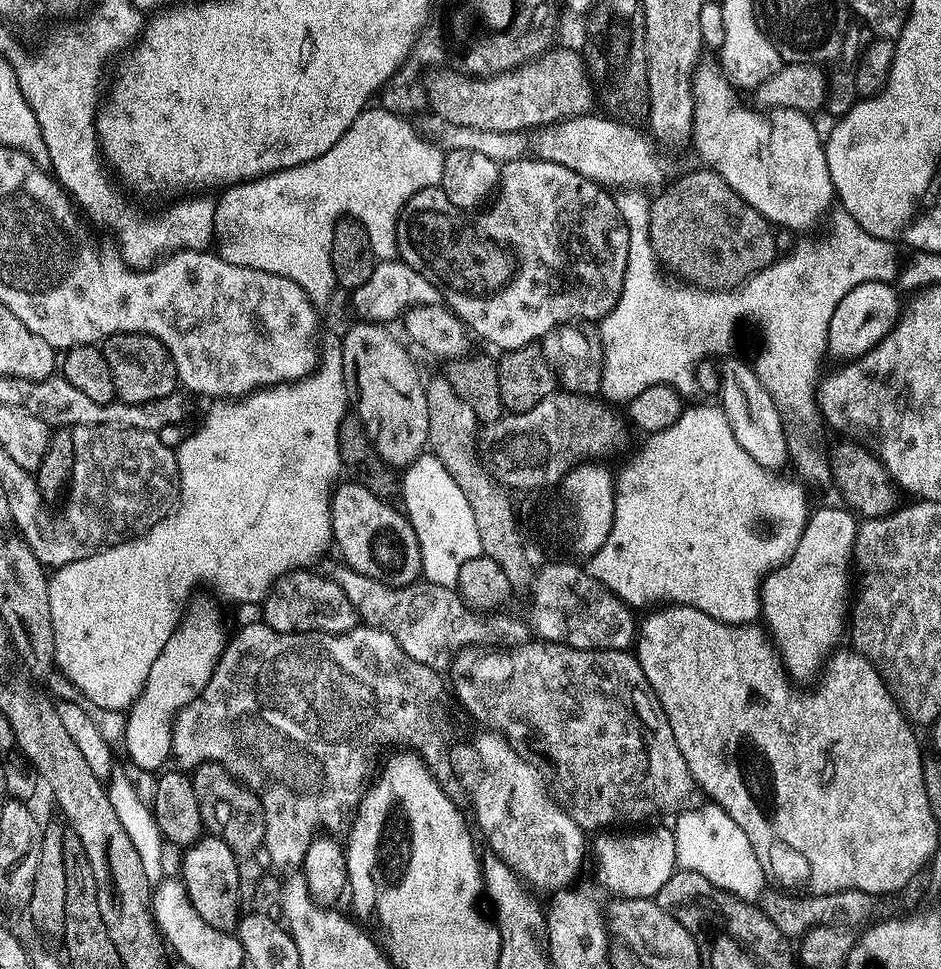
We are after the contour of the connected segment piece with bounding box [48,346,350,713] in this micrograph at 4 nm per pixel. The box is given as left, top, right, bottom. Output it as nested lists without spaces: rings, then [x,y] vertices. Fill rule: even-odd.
[[[338,346],[332,348],[325,347],[322,352],[321,361],[315,372],[304,377],[302,380],[296,380],[293,384],[277,384],[265,390],[257,390],[243,398],[235,399],[233,402],[220,402],[224,404],[216,404],[204,416],[204,425],[197,430],[193,436],[185,435],[181,439],[180,444],[174,449],[176,454],[176,461],[178,462],[178,470],[180,471],[180,499],[171,516],[167,516],[162,522],[158,522],[158,526],[154,526],[149,532],[145,532],[142,536],[137,536],[135,540],[128,540],[125,544],[115,544],[112,548],[104,548],[100,552],[90,554],[90,558],[82,558],[78,562],[70,562],[66,566],[55,569],[48,577],[48,593],[50,594],[50,622],[54,630],[54,650],[52,651],[52,659],[55,667],[60,667],[60,672],[93,704],[96,708],[105,708],[108,712],[120,712],[131,708],[132,704],[138,698],[138,694],[144,689],[144,679],[150,674],[150,666],[154,666],[154,658],[158,658],[158,654],[162,654],[162,646],[166,646],[166,642],[170,637],[176,633],[177,628],[180,627],[182,621],[185,619],[184,607],[188,604],[188,599],[192,596],[192,591],[195,590],[199,584],[212,584],[212,588],[224,600],[233,600],[233,605],[242,603],[261,603],[264,597],[268,595],[269,590],[272,589],[273,584],[282,576],[287,576],[288,573],[297,570],[307,569],[310,564],[314,563],[324,551],[327,550],[328,544],[333,543],[332,538],[332,500],[331,494],[334,490],[334,485],[337,483],[336,475],[341,475],[342,465],[340,462],[340,451],[338,450],[338,426],[344,421],[344,417],[350,408],[350,389],[344,385],[344,369],[340,367],[340,359],[342,358],[342,350]]]

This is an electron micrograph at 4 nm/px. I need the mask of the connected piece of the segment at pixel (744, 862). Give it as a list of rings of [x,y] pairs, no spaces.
[[[711,802],[705,803],[705,805],[705,808],[693,806],[675,817],[677,865],[685,872],[702,874],[702,878],[706,878],[710,884],[726,893],[735,894],[740,900],[759,901],[766,888],[766,877],[758,862],[758,854],[754,854],[754,846],[750,846],[750,838],[746,838],[746,834],[742,834],[742,826],[738,826],[738,822],[734,822],[734,818],[730,818],[730,814],[726,814],[726,810],[722,810]]]

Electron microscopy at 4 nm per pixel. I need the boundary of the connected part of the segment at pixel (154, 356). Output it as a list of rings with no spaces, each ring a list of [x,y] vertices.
[[[119,332],[103,341],[102,351],[114,377],[116,400],[121,404],[145,404],[177,391],[176,367],[162,342],[145,332]]]

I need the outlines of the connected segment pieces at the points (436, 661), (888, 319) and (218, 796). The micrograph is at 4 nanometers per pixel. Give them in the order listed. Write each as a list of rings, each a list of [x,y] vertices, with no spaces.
[[[343,562],[330,565],[326,575],[342,586],[350,606],[367,627],[382,629],[414,662],[437,670],[447,669],[454,657],[465,650],[503,650],[530,640],[530,629],[523,619],[503,616],[500,610],[477,610],[464,603],[459,591],[446,586],[417,582],[396,588],[366,578]]]
[[[862,282],[862,286],[854,286],[854,290],[850,290],[850,294],[846,294],[842,302],[838,302],[830,317],[828,331],[828,352],[831,355],[841,356],[839,359],[844,362],[855,360],[856,357],[867,354],[878,342],[882,342],[882,338],[890,334],[902,315],[901,293],[892,287],[891,283]]]
[[[207,760],[190,772],[194,795],[198,798],[198,810],[202,814],[205,829],[211,835],[222,838],[237,858],[252,858],[261,851],[264,842],[264,811],[262,802],[241,780],[231,776],[222,765]]]

